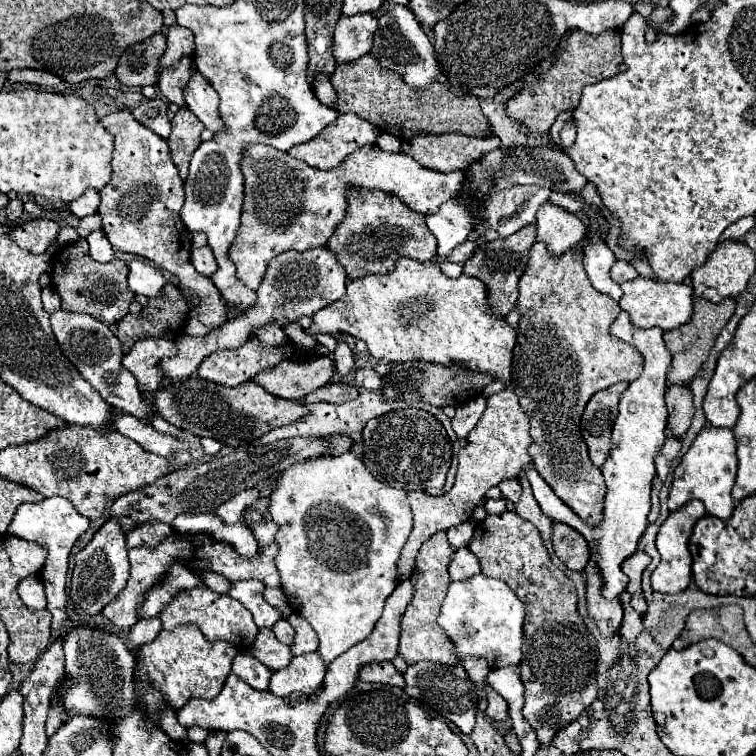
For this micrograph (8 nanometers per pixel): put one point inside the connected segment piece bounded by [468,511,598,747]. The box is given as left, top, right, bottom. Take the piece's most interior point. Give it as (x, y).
(559, 662)

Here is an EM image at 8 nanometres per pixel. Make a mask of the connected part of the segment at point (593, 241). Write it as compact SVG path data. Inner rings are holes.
M590 225L586 239L588 243L584 245L584 269L588 273L588 279L592 286L600 293L610 295L614 301L618 301L622 297L622 289L610 279L610 269L616 261L614 253L608 249L606 241L600 237L600 233L596 229L592 229Z

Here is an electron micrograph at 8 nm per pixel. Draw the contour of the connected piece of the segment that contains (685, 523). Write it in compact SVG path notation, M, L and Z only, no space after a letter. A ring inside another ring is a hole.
M692 499L692 501L688 501L688 505L682 505L682 509L672 511L668 515L668 519L660 525L660 531L658 531L658 537L656 537L656 549L662 557L662 561L656 567L656 571L652 573L652 589L660 591L660 593L678 593L678 591L684 591L690 585L692 555L688 551L688 539L692 535L692 529L696 525L696 521L704 515L706 515L704 503L698 501L698 499Z

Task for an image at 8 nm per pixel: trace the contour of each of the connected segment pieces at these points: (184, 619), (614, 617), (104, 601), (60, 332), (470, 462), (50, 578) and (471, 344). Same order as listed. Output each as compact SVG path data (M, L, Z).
M194 587L188 591L176 593L176 597L172 597L172 601L160 611L158 619L162 621L162 629L166 631L176 629L178 625L194 623L204 633L204 637L208 637L208 641L228 641L240 651L250 649L258 635L258 627L252 619L252 613L242 603L234 601L230 595L208 591L206 587Z
M594 551L592 557L584 569L588 573L588 585L586 585L586 607L588 607L588 615L594 619L594 623L598 625L600 633L604 637L614 635L620 629L622 623L622 605L620 599L604 599L600 595L602 589L602 581L598 575L598 567L594 563Z
M116 519L106 521L92 541L74 555L74 571L70 579L70 601L76 613L98 615L108 603L112 603L118 593L124 589L130 577L130 561L126 551L126 537Z
M58 309L52 313L52 331L58 339L62 353L80 371L80 375L100 393L100 397L108 401L108 405L122 409L124 413L130 413L138 419L146 419L150 415L152 409L142 403L136 377L122 367L122 345L118 337L108 329L108 325L84 313L68 313L64 309Z
M506 387L500 393L494 393L486 399L486 409L478 421L478 425L472 429L468 435L468 445L460 449L458 453L458 473L456 473L456 483L454 487L440 495L432 497L424 491L410 491L408 501L414 513L414 529L408 537L408 543L402 549L400 561L398 561L398 577L400 581L408 579L414 569L414 559L416 553L420 551L422 543L434 535L436 531L446 531L450 527L456 527L464 521L468 521L472 507L480 503L490 487L496 487L502 479L516 479L520 469L532 463L532 457L528 455L528 445L530 445L530 435L528 435L530 423L526 413L518 405L516 393Z
M52 497L44 499L40 503L22 503L14 519L8 527L10 535L16 535L20 539L36 541L44 547L48 547L48 559L44 563L44 569L40 571L40 579L44 581L46 587L46 597L48 597L48 611L52 613L52 631L60 631L64 625L64 607L66 607L66 571L68 571L68 555L72 551L74 541L88 529L88 519L80 515L74 505L64 499L64 497Z
M398 259L396 265L394 265L394 271L392 273L386 273L386 275L366 275L362 279L354 279L354 281L348 281L348 287L346 287L346 295L342 299L338 299L336 303L320 309L318 313L314 313L312 317L312 325L308 329L304 329L308 335L318 335L318 333L326 333L326 335L334 335L334 333L348 333L356 339L362 339L366 341L368 345L368 351L372 357L376 359L386 359L386 361L394 361L394 363L406 363L406 361L428 361L428 363L436 363L436 365L458 365L462 369L470 369L470 371L476 371L476 373L486 373L486 375L492 375L494 379L500 379L504 381L506 385L510 383L510 365L512 365L512 349L514 349L514 343L516 343L516 333L510 325L506 325L504 319L500 317L494 317L488 309L488 303L486 303L486 287L482 281L476 281L472 277L466 277L466 275L460 275L458 279L448 279L444 277L444 273L440 271L438 265L434 265L432 261L426 261L426 263L418 263L414 259Z

